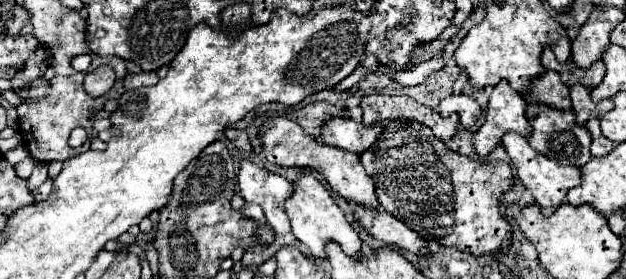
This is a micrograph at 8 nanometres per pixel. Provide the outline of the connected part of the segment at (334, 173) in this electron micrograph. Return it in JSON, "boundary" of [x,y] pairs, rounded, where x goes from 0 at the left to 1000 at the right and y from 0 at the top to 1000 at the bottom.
{"boundary":[[[439,419],[433,434],[433,448],[423,455],[414,477],[414,498],[417,498],[417,527],[420,527],[420,548],[427,556],[430,584],[452,591],[452,599],[494,599],[494,606],[503,606],[522,642],[529,677],[538,699],[545,699],[548,713],[561,713],[561,720],[577,728],[583,742],[602,742],[605,735],[605,720],[599,713],[596,642],[580,606],[580,591],[573,577],[573,556],[567,556],[561,541],[548,541],[542,527],[529,527],[522,513],[510,513],[503,491],[490,484],[471,434],[452,427],[452,419]]]}

